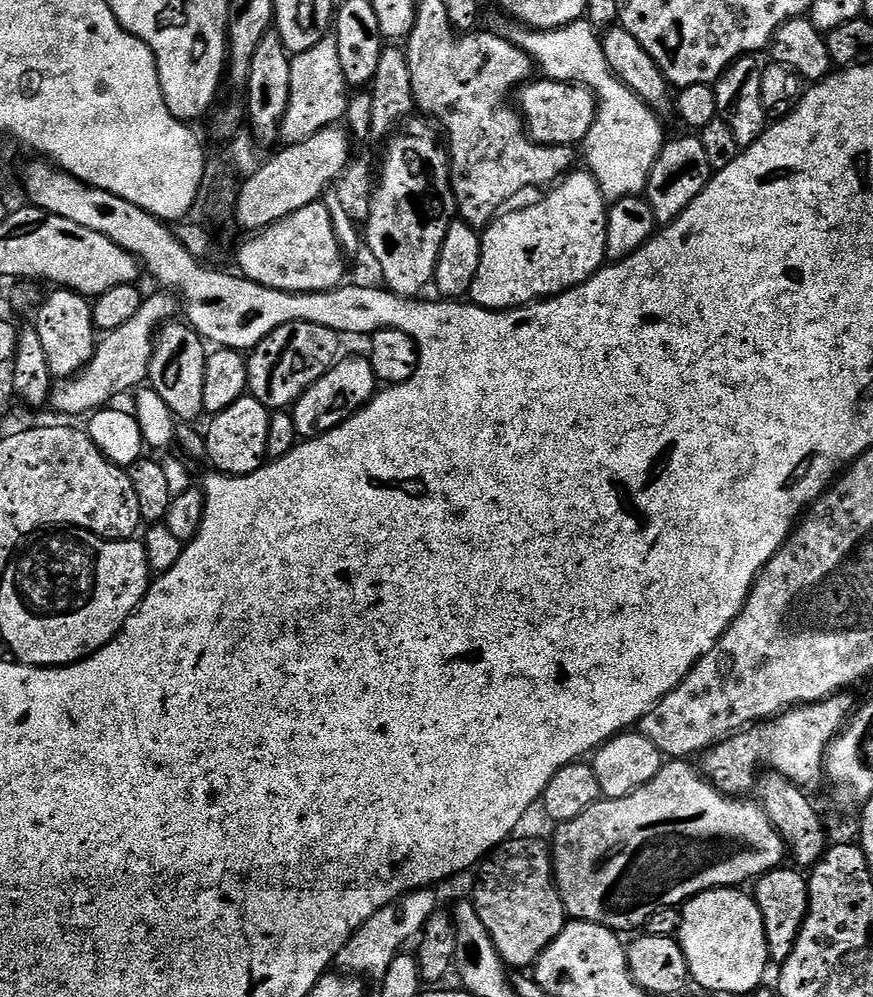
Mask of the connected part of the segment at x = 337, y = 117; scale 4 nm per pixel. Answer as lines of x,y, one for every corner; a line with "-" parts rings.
335,35
324,36
318,46
295,53
290,66
290,104
280,123
280,140
285,145
306,142
322,129
339,125
347,117
349,95
350,85
342,74

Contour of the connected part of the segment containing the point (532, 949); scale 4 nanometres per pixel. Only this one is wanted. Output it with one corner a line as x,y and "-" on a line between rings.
516,839
505,840
479,865
480,885
476,888
474,903
478,918
490,930
500,959
509,969
528,970
535,965
542,950
562,934
566,913
556,889
551,847
545,841
543,844
540,840

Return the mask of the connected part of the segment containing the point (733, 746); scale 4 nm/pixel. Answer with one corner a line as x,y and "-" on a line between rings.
848,694
827,696
813,704
789,708
779,716
751,725
709,748
702,756
703,775
718,791
733,798
747,797
748,791
757,787
761,770
782,774
793,780
797,788
811,789
811,784
818,783
825,775
824,758
828,755
828,745
840,735
853,711
854,703

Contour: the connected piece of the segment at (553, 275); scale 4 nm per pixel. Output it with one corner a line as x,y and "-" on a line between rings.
573,170
544,194
537,204
520,208
517,212
505,211
483,229
480,238
482,262
478,262
478,274
474,274
474,286
470,293
471,303
477,304
479,308
511,310
560,296
566,290
589,280
605,263
606,222
610,204
604,199
591,172

